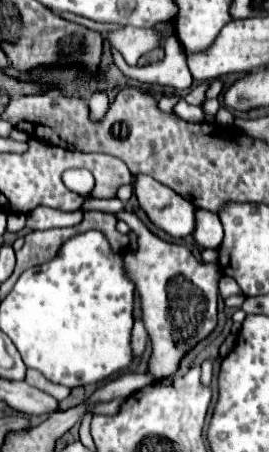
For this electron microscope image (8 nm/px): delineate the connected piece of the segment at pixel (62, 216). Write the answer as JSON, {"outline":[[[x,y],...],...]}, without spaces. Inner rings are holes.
{"outline":[[[37,207],[33,213],[27,213],[27,227],[29,229],[55,229],[55,227],[73,227],[83,219],[81,211],[55,211],[47,207]]]}

